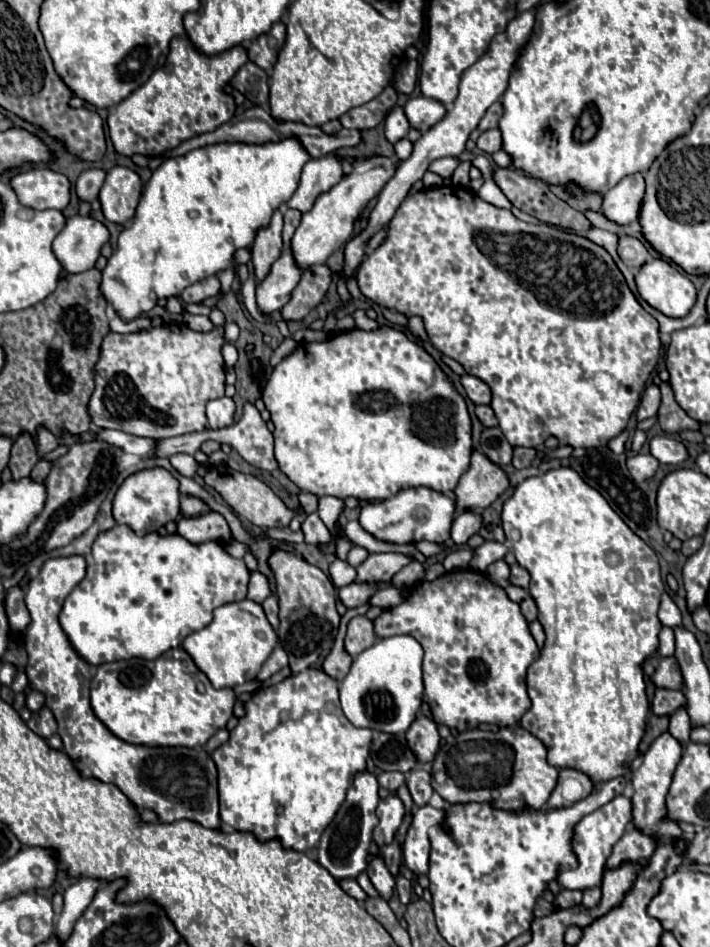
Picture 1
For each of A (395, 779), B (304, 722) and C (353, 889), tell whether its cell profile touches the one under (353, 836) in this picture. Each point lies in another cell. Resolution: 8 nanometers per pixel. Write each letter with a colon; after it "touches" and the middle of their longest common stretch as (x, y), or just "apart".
A: touches (377, 780)
B: touches (338, 808)
C: touches (347, 878)

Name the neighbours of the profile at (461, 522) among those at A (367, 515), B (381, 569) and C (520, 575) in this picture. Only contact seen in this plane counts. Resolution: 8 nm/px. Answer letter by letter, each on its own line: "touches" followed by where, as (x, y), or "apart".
A: touches (451, 526)
B: apart
C: apart

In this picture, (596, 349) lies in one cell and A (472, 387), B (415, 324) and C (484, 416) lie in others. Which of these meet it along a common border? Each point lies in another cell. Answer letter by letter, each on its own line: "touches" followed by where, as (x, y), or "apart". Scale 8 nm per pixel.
A: touches (482, 382)
B: touches (422, 324)
C: touches (494, 414)

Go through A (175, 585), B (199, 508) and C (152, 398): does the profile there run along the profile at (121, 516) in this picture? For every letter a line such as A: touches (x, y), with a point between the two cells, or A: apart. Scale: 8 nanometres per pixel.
A: touches (134, 532)
B: touches (179, 503)
C: apart

